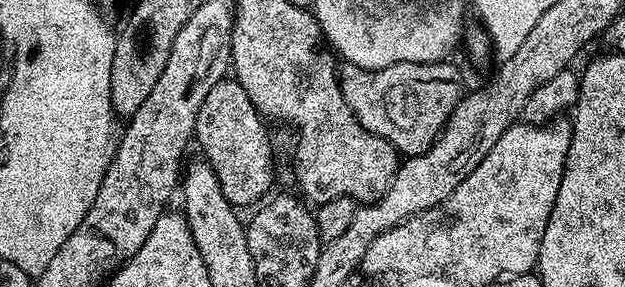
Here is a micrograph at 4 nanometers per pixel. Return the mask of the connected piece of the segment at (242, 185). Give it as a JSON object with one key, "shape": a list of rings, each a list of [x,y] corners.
{"shape":[[[236,79],[215,83],[207,99],[203,99],[203,107],[199,107],[196,144],[201,144],[204,160],[208,161],[211,171],[215,171],[223,195],[227,195],[234,207],[256,206],[273,185],[273,145],[264,124],[255,103],[251,103],[247,91],[243,91]]]}

